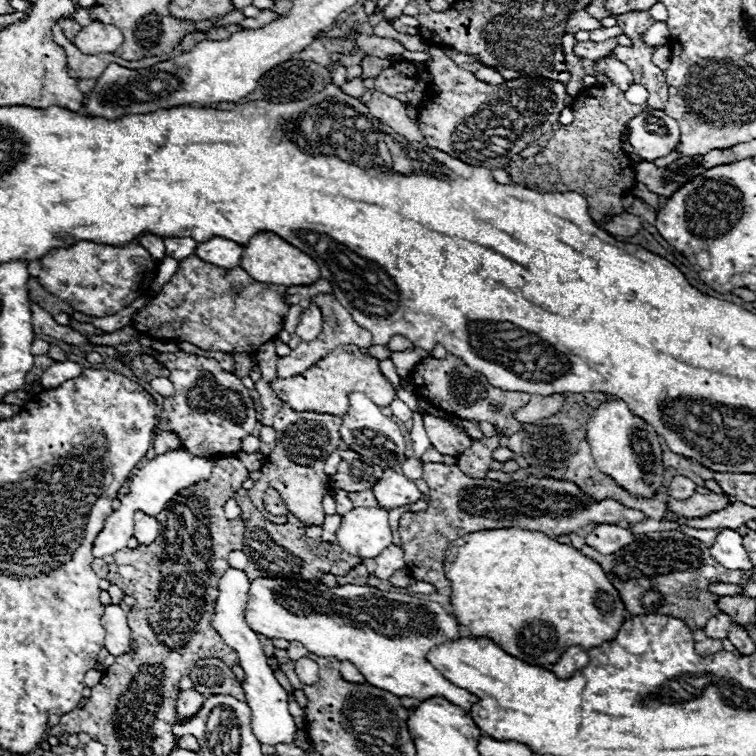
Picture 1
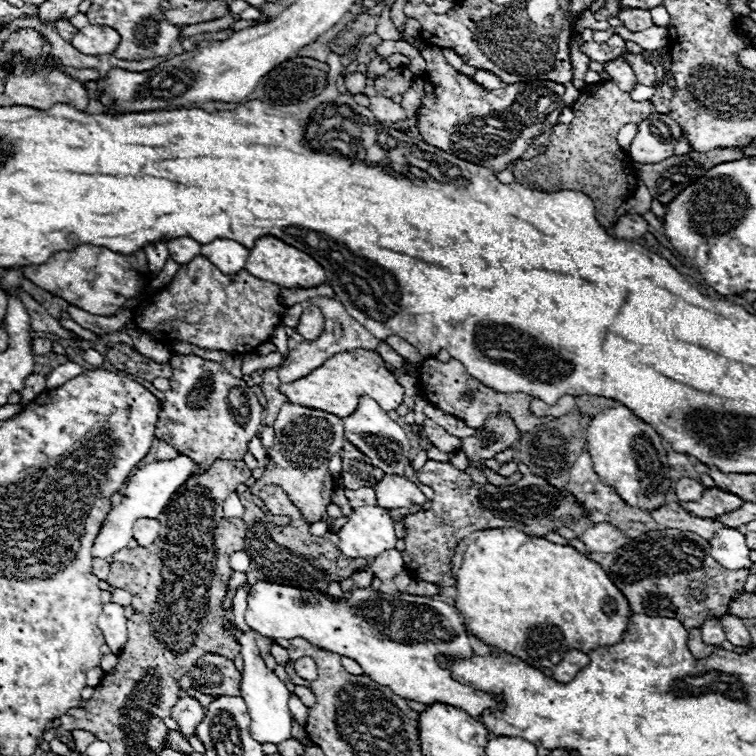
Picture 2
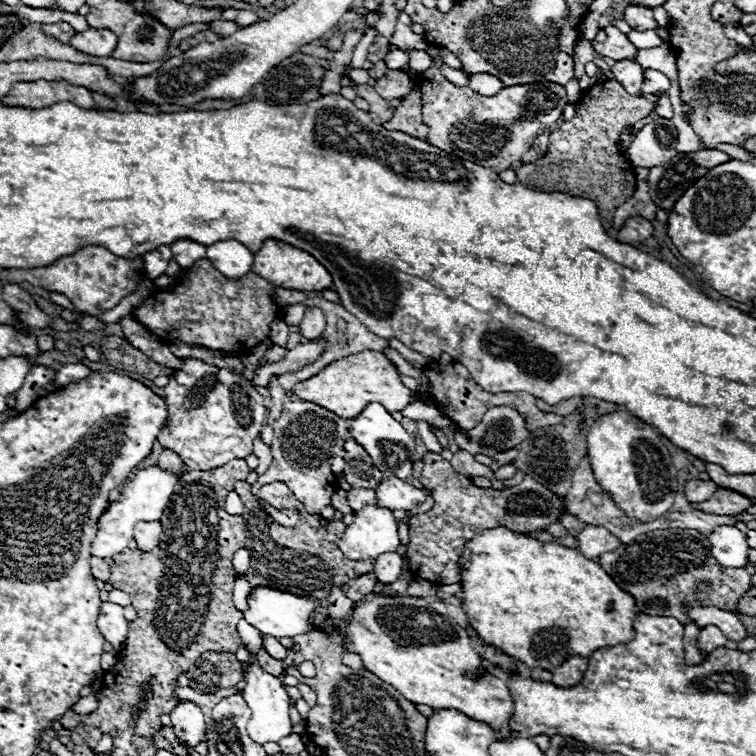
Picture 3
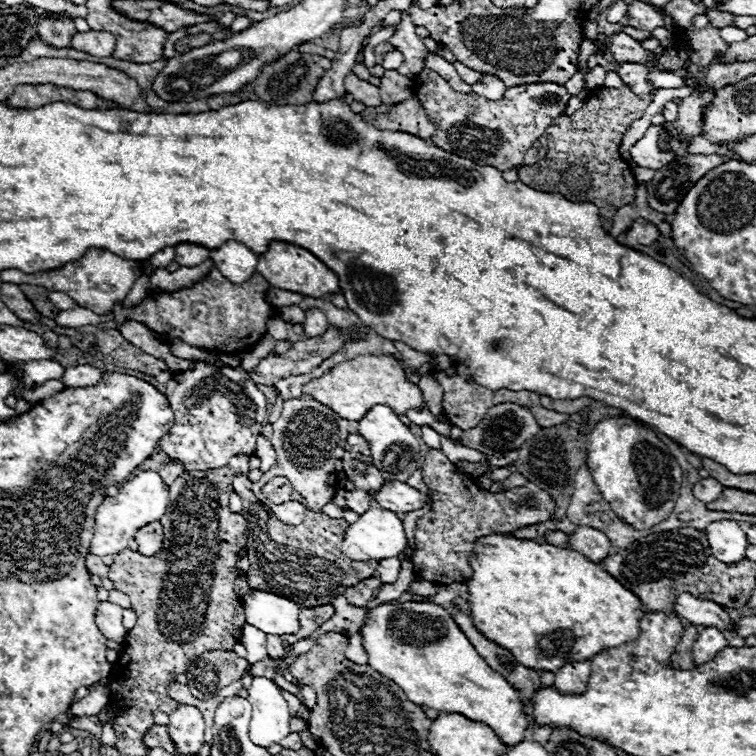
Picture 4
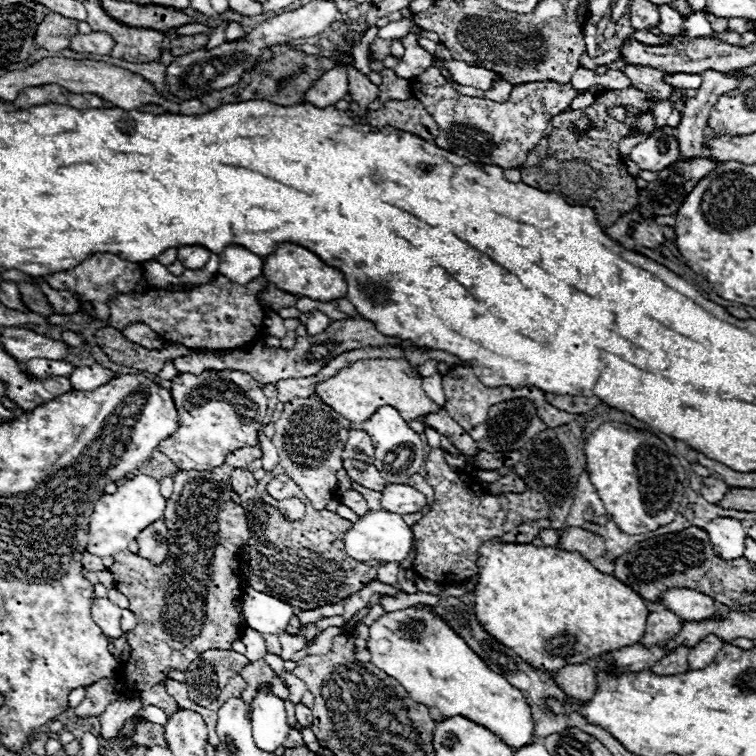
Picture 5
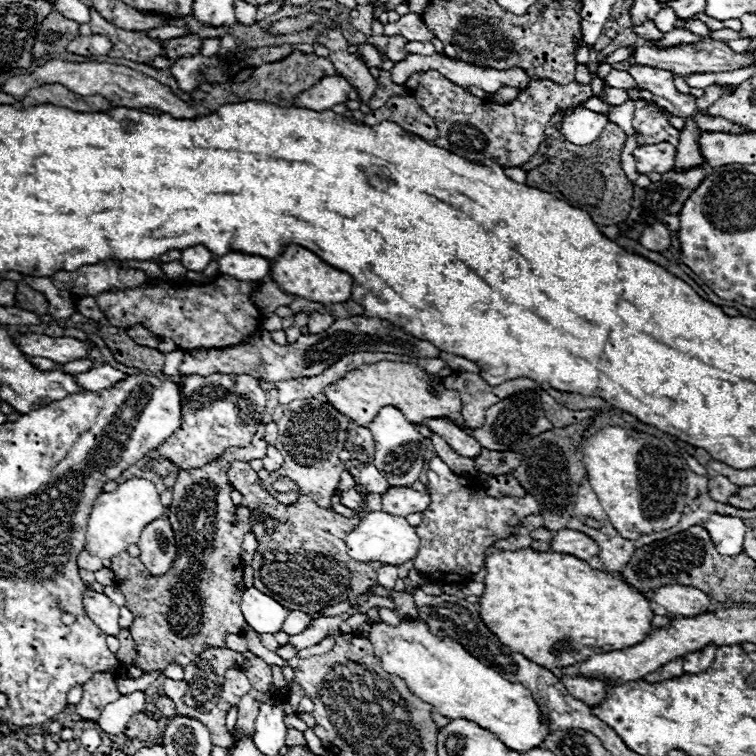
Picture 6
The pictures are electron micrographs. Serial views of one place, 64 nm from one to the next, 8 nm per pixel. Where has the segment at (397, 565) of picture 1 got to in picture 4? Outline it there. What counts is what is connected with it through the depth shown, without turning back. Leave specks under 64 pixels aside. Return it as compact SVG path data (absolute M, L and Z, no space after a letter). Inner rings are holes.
M390 558L390 560L378 560L378 578L382 584L392 584L398 580L400 574L400 558Z

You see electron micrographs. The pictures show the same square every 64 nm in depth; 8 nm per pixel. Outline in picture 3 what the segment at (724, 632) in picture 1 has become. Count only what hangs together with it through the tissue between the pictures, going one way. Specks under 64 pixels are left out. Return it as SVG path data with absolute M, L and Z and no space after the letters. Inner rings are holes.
M708 624L708 626L700 628L700 630L702 630L702 632L700 632L700 638L698 638L698 648L700 648L704 654L710 654L712 650L716 650L716 648L720 648L720 646L726 644L726 636L722 634L720 628Z

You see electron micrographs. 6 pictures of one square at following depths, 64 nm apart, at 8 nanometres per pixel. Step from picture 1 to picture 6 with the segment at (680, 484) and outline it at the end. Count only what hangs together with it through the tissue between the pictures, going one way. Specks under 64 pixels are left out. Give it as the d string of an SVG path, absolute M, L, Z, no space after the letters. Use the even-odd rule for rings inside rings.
M724 476L708 478L708 492L710 492L710 498L716 502L726 502L736 490L738 486L730 484L730 480L726 480Z

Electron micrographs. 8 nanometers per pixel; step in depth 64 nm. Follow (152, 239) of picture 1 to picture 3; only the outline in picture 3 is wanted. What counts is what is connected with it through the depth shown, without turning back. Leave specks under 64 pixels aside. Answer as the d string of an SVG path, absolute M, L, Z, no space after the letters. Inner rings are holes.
M162 246L162 248L154 250L154 252L148 252L148 254L144 256L146 274L148 274L152 280L158 278L160 274L164 274L164 270L166 270L166 266L168 266L170 260L172 260L172 252L170 252L168 246Z

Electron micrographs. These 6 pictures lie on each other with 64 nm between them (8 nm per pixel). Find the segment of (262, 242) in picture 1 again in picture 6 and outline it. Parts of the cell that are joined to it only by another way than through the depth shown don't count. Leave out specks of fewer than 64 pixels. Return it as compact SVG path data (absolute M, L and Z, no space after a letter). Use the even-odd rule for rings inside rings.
M296 244L286 246L286 250L276 260L270 262L270 276L280 290L320 304L346 302L352 292L352 278L346 276L346 272L338 272L336 268L330 268L326 262L318 260L314 252Z

